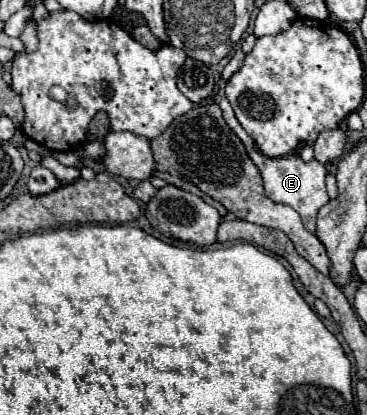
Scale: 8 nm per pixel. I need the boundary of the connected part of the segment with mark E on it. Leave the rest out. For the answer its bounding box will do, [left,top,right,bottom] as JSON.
[220,98,330,232]

